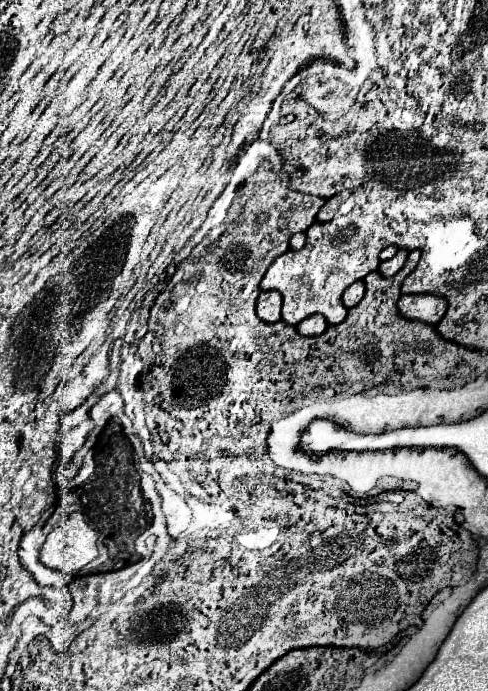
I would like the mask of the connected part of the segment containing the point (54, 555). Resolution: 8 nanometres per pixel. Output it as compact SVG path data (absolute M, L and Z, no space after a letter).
M77 512L51 530L41 548L41 562L65 574L75 574L97 554L97 532Z

